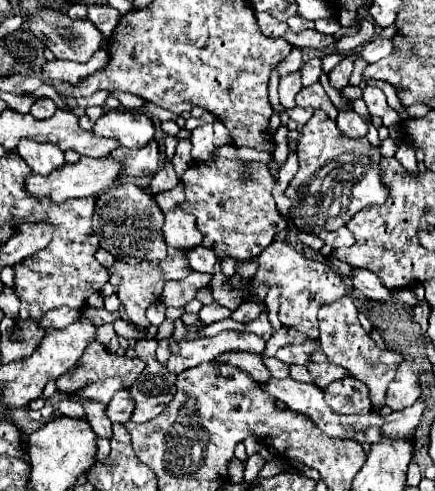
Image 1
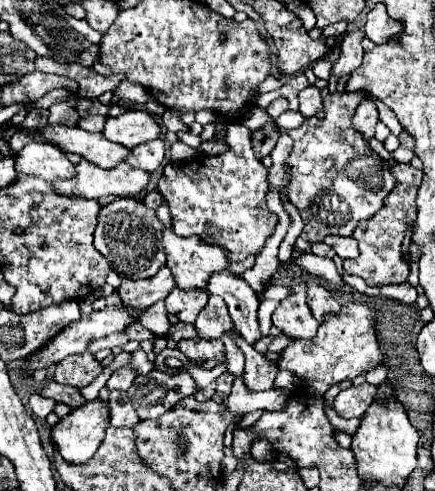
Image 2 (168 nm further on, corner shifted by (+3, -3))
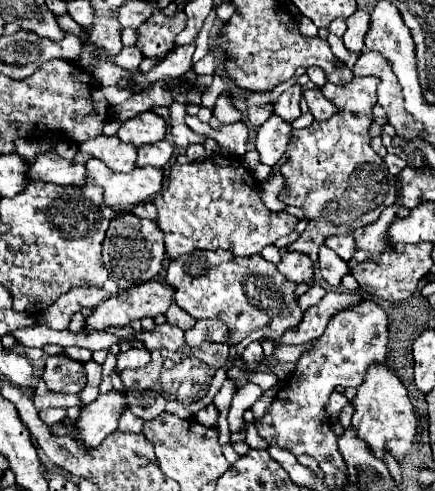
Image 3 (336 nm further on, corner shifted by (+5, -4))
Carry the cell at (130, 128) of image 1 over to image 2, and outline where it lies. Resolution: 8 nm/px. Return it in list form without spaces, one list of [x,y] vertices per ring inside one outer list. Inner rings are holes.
[[[130,109],[118,117],[108,117],[102,135],[114,143],[120,143],[120,145],[132,149],[140,143],[158,139],[160,127],[148,111]]]

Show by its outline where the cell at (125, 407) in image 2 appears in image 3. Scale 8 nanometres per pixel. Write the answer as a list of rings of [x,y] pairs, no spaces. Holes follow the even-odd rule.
[[[126,410],[120,418],[120,430],[122,432],[142,432],[142,426],[144,426],[144,420],[138,420],[138,416],[134,416],[130,410]]]

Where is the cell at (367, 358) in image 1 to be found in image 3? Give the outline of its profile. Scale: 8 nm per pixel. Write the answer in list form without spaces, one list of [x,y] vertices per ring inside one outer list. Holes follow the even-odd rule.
[[[286,252],[282,256],[282,260],[278,262],[278,270],[294,280],[296,284],[312,284],[314,282],[314,268],[312,268],[312,262],[310,258],[304,254],[304,252]]]

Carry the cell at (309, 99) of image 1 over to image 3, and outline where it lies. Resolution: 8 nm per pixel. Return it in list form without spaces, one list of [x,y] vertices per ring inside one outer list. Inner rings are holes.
[[[304,90],[304,98],[316,120],[328,120],[338,114],[338,108],[320,90]]]

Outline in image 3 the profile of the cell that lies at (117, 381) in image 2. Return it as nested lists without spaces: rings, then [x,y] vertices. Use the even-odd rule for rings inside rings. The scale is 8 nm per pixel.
[[[130,348],[118,354],[118,372],[124,368],[140,368],[150,362],[150,352],[144,348]]]

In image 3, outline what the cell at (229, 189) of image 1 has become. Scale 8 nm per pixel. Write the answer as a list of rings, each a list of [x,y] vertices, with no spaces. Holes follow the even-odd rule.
[[[208,156],[202,162],[190,164],[174,164],[170,172],[170,186],[154,196],[154,206],[158,210],[156,224],[166,236],[166,254],[174,260],[192,250],[230,250],[236,256],[252,256],[258,254],[264,246],[274,244],[278,238],[294,232],[298,218],[288,216],[286,212],[272,212],[260,200],[260,188],[250,168],[236,156]]]

